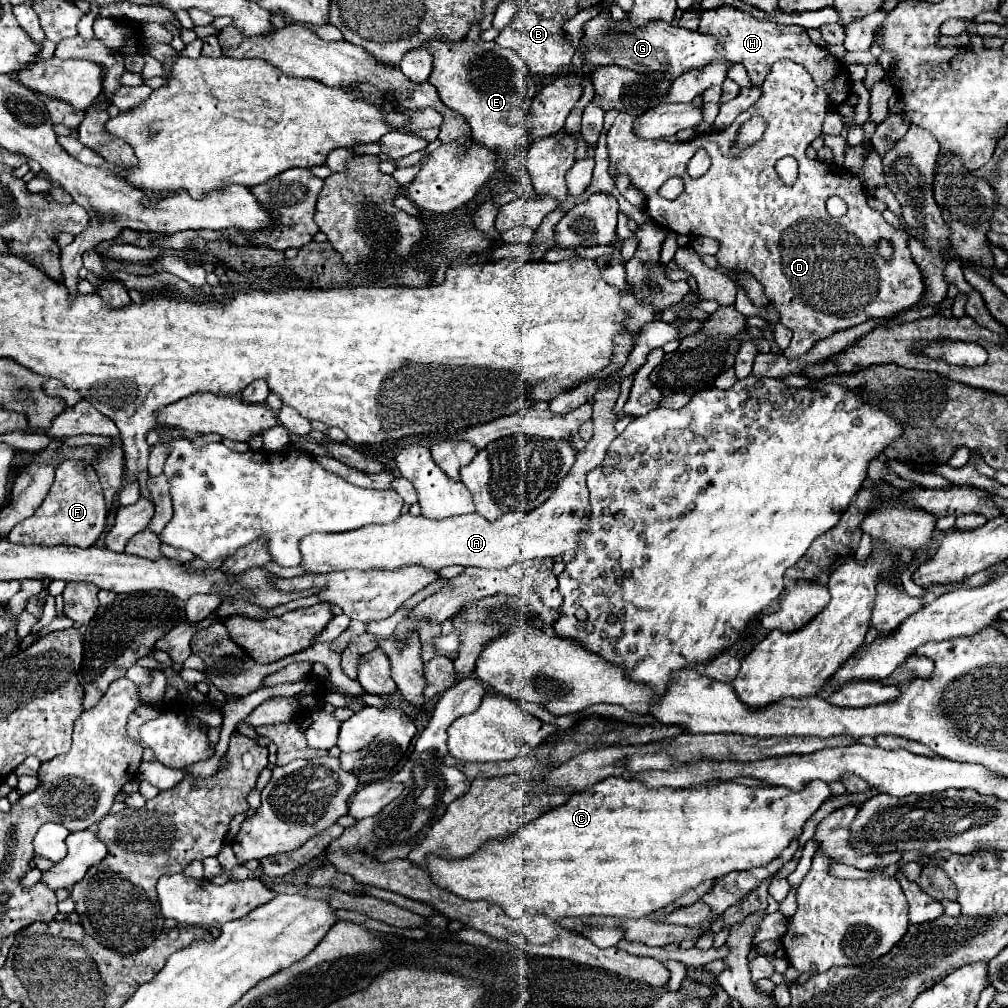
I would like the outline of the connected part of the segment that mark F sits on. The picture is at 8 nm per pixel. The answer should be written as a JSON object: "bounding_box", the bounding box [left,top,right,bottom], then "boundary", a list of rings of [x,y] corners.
{"bounding_box":[7,460,107,548],"boundary":[[[63,460],[55,470],[53,486],[43,504],[35,510],[33,516],[23,520],[23,524],[15,526],[7,540],[15,544],[67,544],[77,548],[89,548],[105,530],[105,518],[107,504],[103,498],[99,476],[93,466],[83,460]]]}

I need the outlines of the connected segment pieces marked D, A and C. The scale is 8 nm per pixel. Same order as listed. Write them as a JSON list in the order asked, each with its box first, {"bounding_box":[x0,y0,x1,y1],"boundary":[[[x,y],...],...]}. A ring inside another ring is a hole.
[{"bounding_box":[607,60,925,358],"boundary":[[[779,60],[773,64],[769,76],[763,82],[763,96],[757,104],[741,112],[731,126],[719,132],[699,134],[687,142],[665,142],[665,140],[643,140],[635,134],[635,116],[627,112],[619,112],[613,124],[613,132],[607,132],[607,150],[609,150],[609,174],[613,178],[625,174],[631,180],[631,186],[645,196],[645,210],[653,222],[673,230],[677,234],[687,236],[709,236],[717,238],[721,244],[719,250],[719,264],[731,268],[735,272],[751,272],[763,284],[767,298],[781,314],[781,324],[785,324],[793,332],[791,346],[783,352],[783,356],[799,358],[807,354],[819,340],[841,332],[845,328],[863,324],[871,318],[889,318],[891,314],[903,312],[913,308],[923,300],[925,282],[919,266],[911,260],[907,242],[909,236],[905,230],[899,230],[885,222],[881,212],[871,210],[865,198],[863,182],[859,176],[835,166],[825,164],[819,160],[809,160],[805,150],[809,142],[823,136],[823,120],[827,114],[829,96],[823,88],[815,86],[809,72],[795,64],[793,60]],[[769,114],[769,126],[765,130],[765,138],[759,140],[755,146],[747,148],[738,156],[731,158],[729,148],[735,140],[737,124],[743,124],[751,116],[765,116]],[[697,148],[707,148],[711,156],[711,168],[701,178],[691,178],[687,174],[687,162],[693,158]],[[783,156],[793,156],[799,162],[799,178],[793,186],[785,186],[777,172],[775,162]],[[679,176],[685,182],[685,190],[677,200],[665,200],[659,196],[659,186],[667,180]],[[829,196],[839,196],[849,206],[849,216],[845,218],[831,218],[825,210],[825,200]],[[885,238],[893,244],[895,252],[889,262],[885,262],[877,254],[877,242]]]},{"bounding_box":[299,384,619,574],"boundary":[[[619,384],[603,388],[595,394],[595,404],[593,404],[595,432],[593,432],[593,438],[589,440],[585,450],[577,454],[577,460],[575,460],[573,468],[569,470],[569,474],[557,484],[555,492],[539,508],[535,508],[531,512],[507,512],[501,516],[501,520],[495,520],[495,522],[485,520],[477,512],[465,514],[465,516],[451,516],[447,520],[431,520],[425,516],[405,514],[405,516],[399,516],[397,520],[393,520],[391,524],[363,526],[363,528],[343,532],[343,534],[307,534],[299,542],[299,550],[301,550],[299,568],[305,574],[325,574],[325,572],[335,572],[335,570],[375,570],[375,568],[377,570],[399,570],[405,566],[421,566],[421,568],[439,572],[441,568],[453,566],[453,564],[479,566],[479,568],[505,568],[505,566],[511,566],[511,564],[521,562],[521,560],[547,558],[547,556],[555,558],[555,556],[563,556],[565,552],[575,552],[577,532],[585,528],[587,516],[589,516],[589,500],[587,500],[589,490],[585,486],[585,474],[603,462],[609,444],[613,442],[613,438],[617,438],[617,432],[613,428],[617,416],[611,412],[617,396],[619,396]]]},{"bounding_box":[427,778,831,920],"boundary":[[[605,778],[593,786],[589,786],[585,792],[573,794],[563,806],[553,808],[551,812],[539,816],[537,820],[525,824],[515,836],[509,836],[507,840],[491,840],[487,842],[487,846],[483,846],[479,852],[475,852],[473,856],[467,856],[463,860],[445,860],[439,856],[427,856],[427,870],[431,872],[431,878],[435,880],[435,884],[455,892],[457,896],[463,896],[467,900],[487,900],[487,902],[495,902],[499,906],[503,906],[503,910],[511,916],[517,916],[521,912],[527,914],[547,914],[553,920],[561,920],[567,916],[617,916],[617,918],[643,918],[659,908],[665,908],[667,904],[673,904],[673,900],[677,900],[679,896],[683,896],[683,892],[697,888],[699,884],[703,884],[705,880],[715,880],[721,876],[727,876],[731,872],[741,872],[741,870],[749,870],[755,866],[767,866],[771,860],[775,860],[793,838],[799,838],[803,824],[809,820],[809,816],[827,800],[831,798],[831,790],[825,782],[821,780],[811,780],[811,784],[807,784],[807,788],[793,792],[793,790],[785,787],[759,787],[749,788],[743,784],[735,784],[735,782],[721,782],[715,786],[703,786],[703,788],[657,788],[657,790],[649,790],[643,782],[639,780],[629,780],[629,778]]]}]

